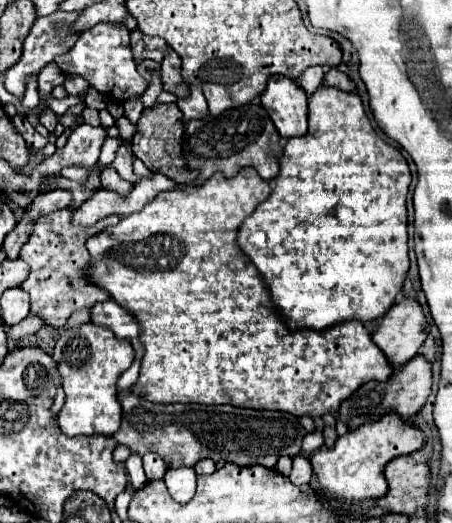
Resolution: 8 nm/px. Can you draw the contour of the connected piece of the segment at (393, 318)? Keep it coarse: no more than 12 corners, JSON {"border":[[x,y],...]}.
{"border":[[415,298],[379,320],[373,342],[397,370],[427,340]]}

